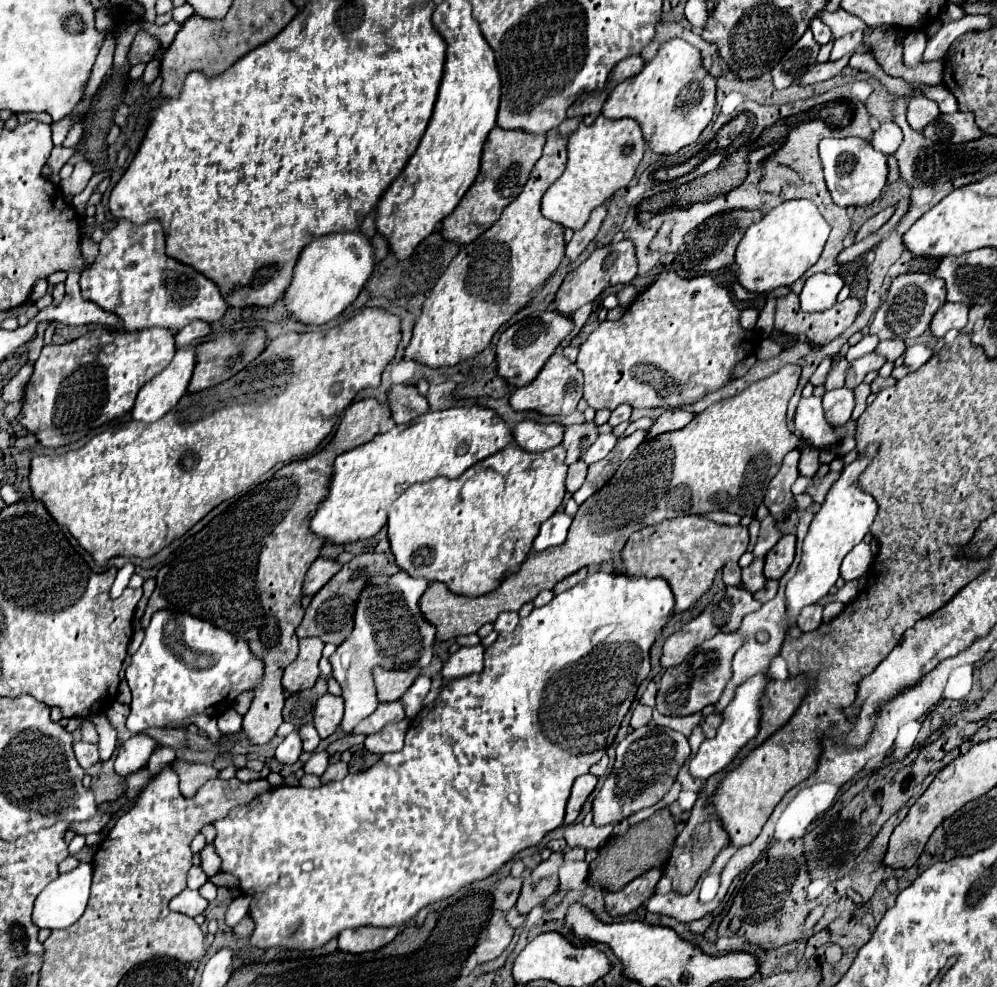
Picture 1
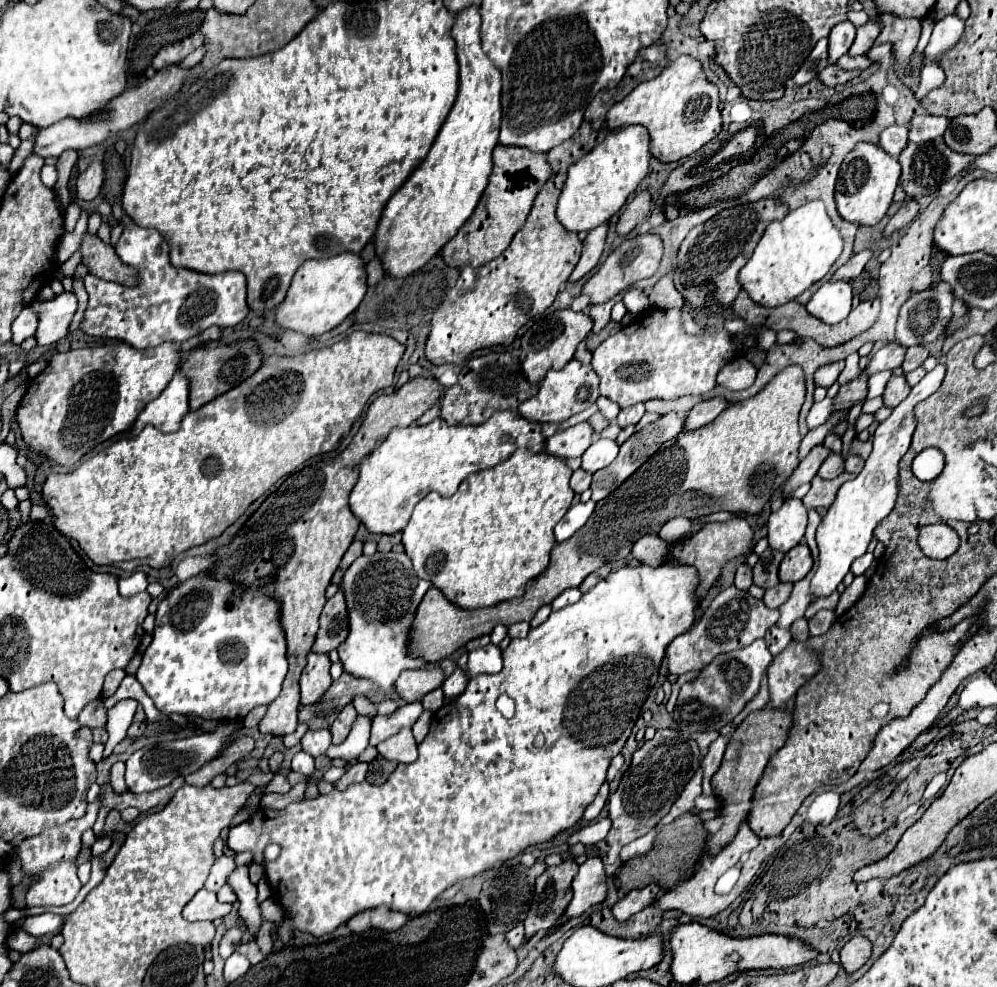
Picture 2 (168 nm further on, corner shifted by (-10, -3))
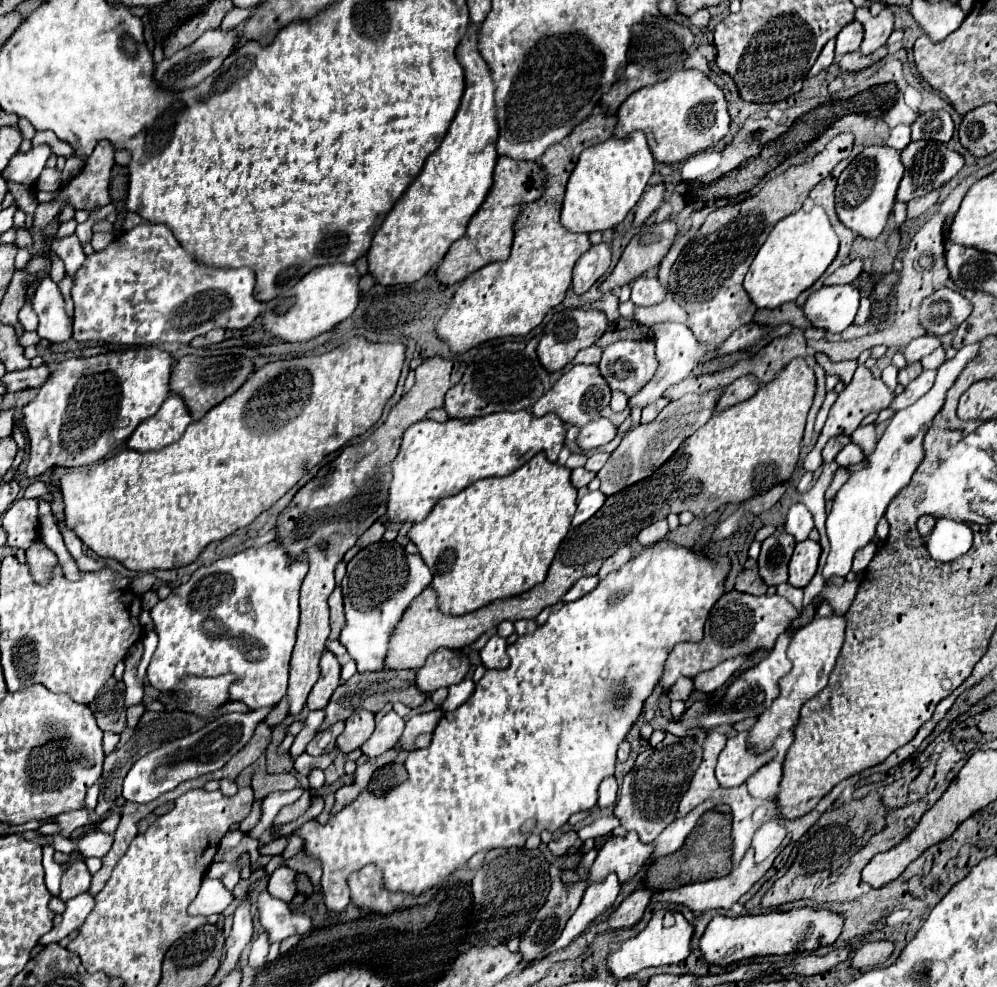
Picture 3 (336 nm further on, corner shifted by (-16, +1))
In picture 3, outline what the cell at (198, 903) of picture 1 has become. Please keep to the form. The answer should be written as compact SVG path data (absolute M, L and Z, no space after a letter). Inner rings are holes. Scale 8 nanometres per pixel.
M204 878L198 896L188 908L190 916L210 916L210 914L222 914L224 908L232 902L232 894L222 886L220 880Z

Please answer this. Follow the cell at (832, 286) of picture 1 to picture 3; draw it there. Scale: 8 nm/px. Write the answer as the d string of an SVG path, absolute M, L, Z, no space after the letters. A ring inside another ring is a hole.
M822 286L808 296L802 310L814 328L842 332L854 322L858 304L860 294L854 286Z

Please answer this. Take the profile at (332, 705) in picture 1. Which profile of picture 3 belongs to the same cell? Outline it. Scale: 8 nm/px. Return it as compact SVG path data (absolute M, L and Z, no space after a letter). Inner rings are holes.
M354 712L346 720L346 730L338 736L336 746L348 754L356 748L360 748L374 732L374 714L372 712Z

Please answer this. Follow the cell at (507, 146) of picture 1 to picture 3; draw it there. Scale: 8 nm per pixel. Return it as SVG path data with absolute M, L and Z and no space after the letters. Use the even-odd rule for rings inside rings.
M506 156L498 158L496 170L494 170L494 184L478 208L478 212L472 216L466 234L452 244L440 266L436 268L436 280L440 284L452 288L458 286L462 280L466 280L472 272L484 268L490 262L506 260L510 256L512 240L514 240L514 220L516 212L520 212L522 206L534 202L542 196L544 188L544 172L538 162L516 162Z

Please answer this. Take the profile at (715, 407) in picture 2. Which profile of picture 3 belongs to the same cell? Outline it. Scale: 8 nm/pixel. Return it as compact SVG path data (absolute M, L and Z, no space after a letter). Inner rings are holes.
M742 376L740 380L732 382L720 396L720 402L718 402L718 408L716 410L722 410L722 408L730 408L734 404L740 404L748 398L752 398L760 388L760 382L756 380L756 376Z

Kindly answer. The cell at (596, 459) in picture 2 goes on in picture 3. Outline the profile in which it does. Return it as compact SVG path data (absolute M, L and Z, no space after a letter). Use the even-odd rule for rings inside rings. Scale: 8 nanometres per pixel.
M596 452L594 456L590 456L590 458L586 460L584 468L590 470L590 472L600 472L600 468L606 464L606 460L608 460L608 454L606 454L606 452Z

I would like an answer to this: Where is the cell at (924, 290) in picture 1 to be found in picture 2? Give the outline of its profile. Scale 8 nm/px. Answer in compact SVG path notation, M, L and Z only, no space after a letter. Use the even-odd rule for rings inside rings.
M928 288L912 294L900 308L894 342L908 348L936 340L952 316L952 302L952 290Z

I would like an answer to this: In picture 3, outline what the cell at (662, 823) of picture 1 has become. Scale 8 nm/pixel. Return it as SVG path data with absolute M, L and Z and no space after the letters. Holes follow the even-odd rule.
M708 810L694 832L688 836L682 850L658 858L648 870L648 888L652 890L672 890L696 880L722 878L732 870L732 814L720 814Z

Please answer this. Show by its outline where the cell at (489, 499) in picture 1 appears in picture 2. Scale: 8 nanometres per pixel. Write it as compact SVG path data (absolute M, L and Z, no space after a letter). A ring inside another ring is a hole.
M518 450L514 452L506 462L490 468L490 470L482 470L482 472L476 472L472 476L468 476L456 490L454 496L450 498L442 498L440 494L436 492L430 492L430 496L422 498L414 510L412 510L412 518L408 522L408 526L402 530L402 544L404 544L404 550L408 554L408 558L412 560L412 566L414 570L418 572L418 576L422 576L422 580L428 580L432 582L438 590L444 592L444 596L448 600L454 600L456 606L460 608L466 608L466 610L474 610L474 608L484 608L484 606L494 606L498 602L504 602L504 600L510 600L510 598L516 598L516 596L522 596L524 594L524 588L526 588L526 582L536 578L546 566L548 566L548 560L550 560L550 550L552 546L556 544L554 540L554 526L562 520L562 516L568 512L570 504L572 504L572 498L574 498L574 492L572 488L568 486L568 480L572 476L572 470L566 466L566 462L554 454L548 454L548 452L538 452L538 454L532 454L532 452L526 452L526 450Z

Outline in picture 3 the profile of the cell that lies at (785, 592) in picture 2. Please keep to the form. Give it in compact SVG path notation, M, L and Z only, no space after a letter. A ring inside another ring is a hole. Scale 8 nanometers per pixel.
M786 582L786 584L780 584L780 586L778 586L778 594L784 596L796 610L802 608L802 588L794 588L794 586L790 586L790 584Z

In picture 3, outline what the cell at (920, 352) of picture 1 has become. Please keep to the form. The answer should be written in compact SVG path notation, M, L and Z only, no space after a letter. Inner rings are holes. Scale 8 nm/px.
M970 344L970 346L960 348L954 358L946 360L938 368L934 386L922 398L918 398L912 406L898 410L894 414L894 418L890 420L882 438L876 442L876 448L872 450L872 454L866 456L866 468L852 472L848 482L840 488L840 492L834 498L828 520L826 520L826 530L828 530L828 538L832 544L826 566L822 570L826 580L830 576L846 576L852 568L852 558L854 558L856 550L864 548L864 544L868 544L872 540L872 536L876 534L876 524L884 516L890 500L910 482L914 470L924 460L922 440L924 440L926 432L930 430L934 416L942 410L948 388L952 388L952 384L956 382L960 372L966 368L968 362L972 362L978 356L978 352L980 352L980 344Z

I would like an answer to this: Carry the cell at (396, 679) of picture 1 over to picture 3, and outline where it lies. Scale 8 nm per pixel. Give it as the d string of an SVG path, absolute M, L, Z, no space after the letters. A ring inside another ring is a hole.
M440 648L432 652L426 660L426 664L418 670L416 684L422 692L430 694L436 688L442 686L452 686L464 680L466 672L470 668L470 660L466 654L460 650L450 650L450 648Z

